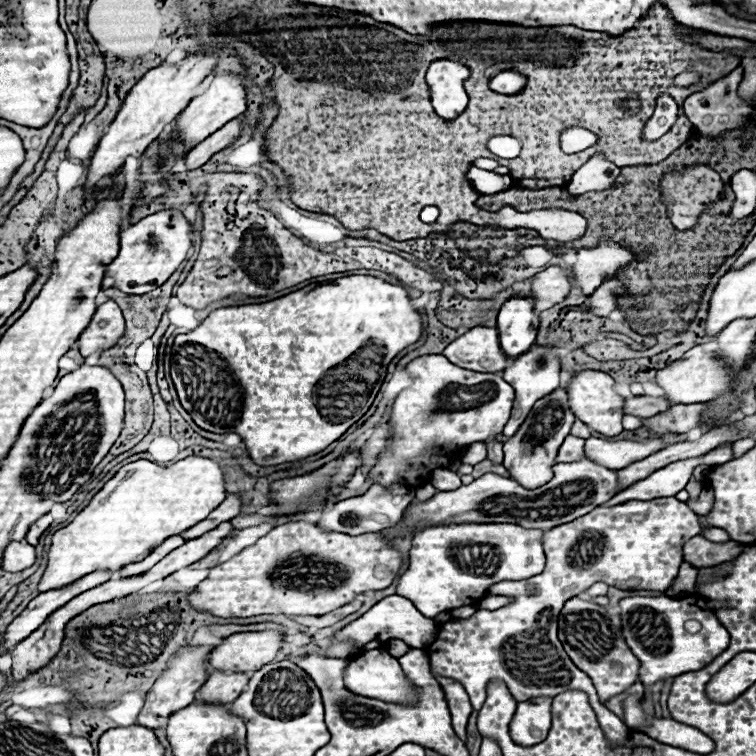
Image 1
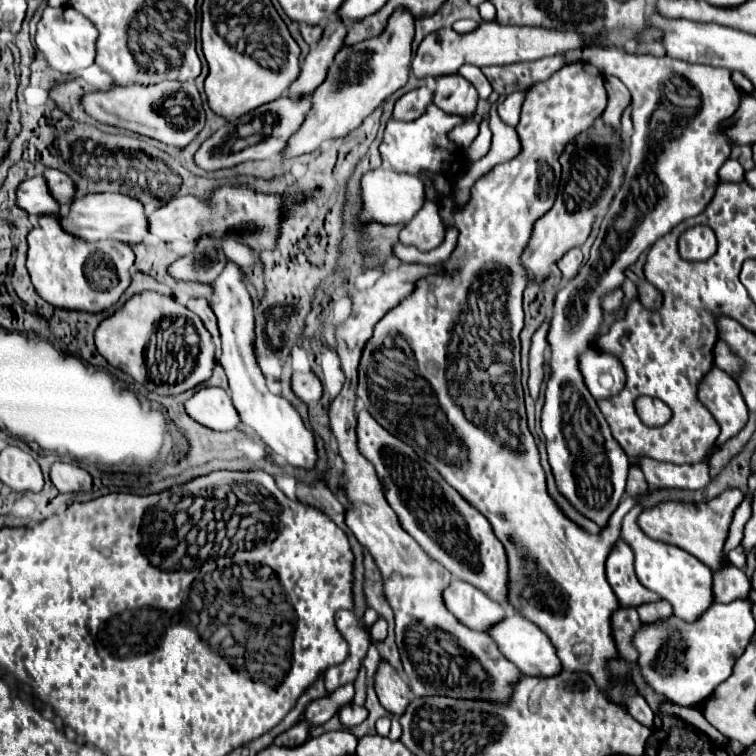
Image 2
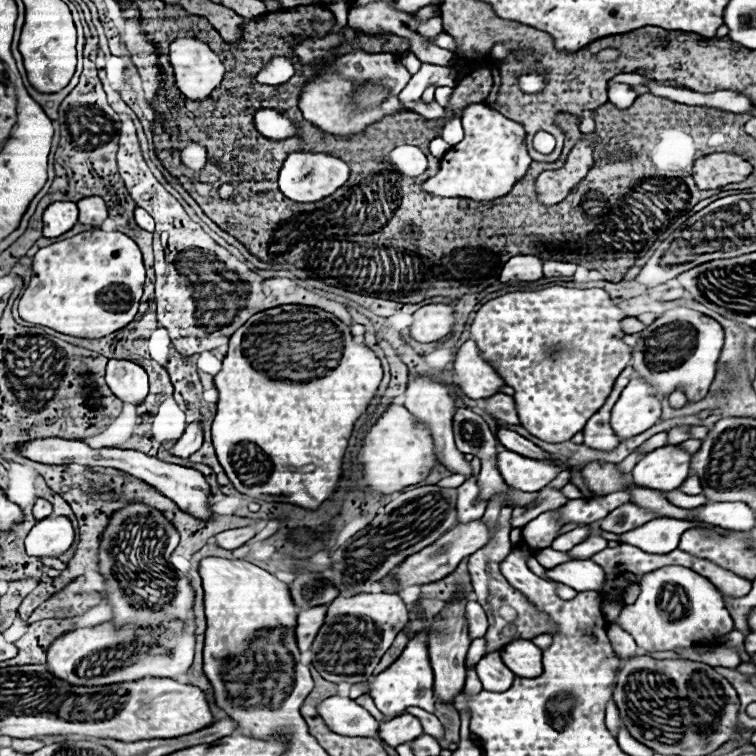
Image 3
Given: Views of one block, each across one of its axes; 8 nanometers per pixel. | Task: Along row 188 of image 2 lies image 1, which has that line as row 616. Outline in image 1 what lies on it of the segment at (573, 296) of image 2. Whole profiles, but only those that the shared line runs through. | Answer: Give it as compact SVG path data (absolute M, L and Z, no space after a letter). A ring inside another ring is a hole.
M634 596L620 600L620 620L622 620L622 636L632 650L632 654L640 660L640 680L644 686L652 686L658 680L674 678L684 672L702 670L708 666L718 654L722 654L730 644L730 634L718 622L712 610L708 610L706 602L700 596L688 598L668 598L668 596ZM696 620L702 628L696 634L686 630L686 622Z

